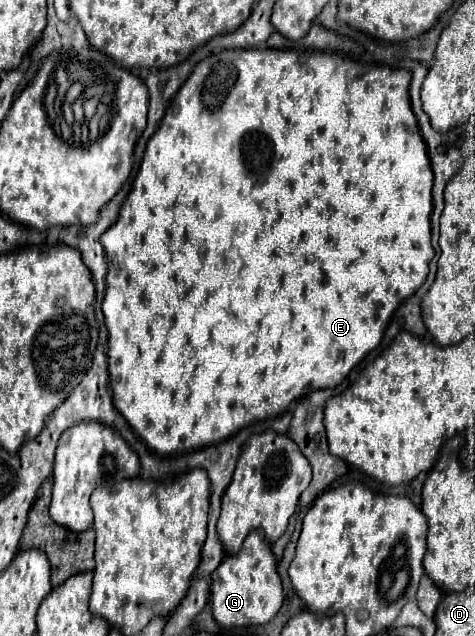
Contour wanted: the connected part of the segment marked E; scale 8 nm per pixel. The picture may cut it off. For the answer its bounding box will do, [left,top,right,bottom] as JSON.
[102,48,434,454]

